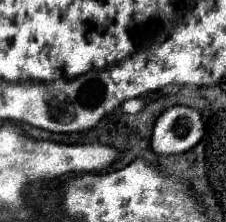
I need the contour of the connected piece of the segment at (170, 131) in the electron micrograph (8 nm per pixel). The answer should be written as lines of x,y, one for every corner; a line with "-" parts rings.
170,107
166,109
154,125
152,133
152,149
164,155
176,155
192,149
204,137
204,119
200,119
200,111
192,111
192,107

